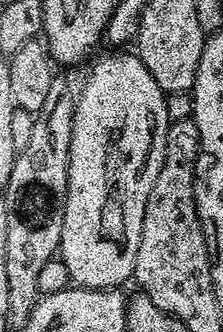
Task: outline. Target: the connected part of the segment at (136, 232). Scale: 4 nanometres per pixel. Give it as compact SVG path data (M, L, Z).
M112 51L109 57L100 57L93 63L84 86L79 86L76 95L68 156L68 190L58 250L59 260L66 263L69 278L79 288L112 289L123 286L123 281L133 276L138 243L142 243L146 199L150 199L150 187L154 187L158 171L162 171L169 124L166 94L154 83L154 75L146 71L135 52Z

